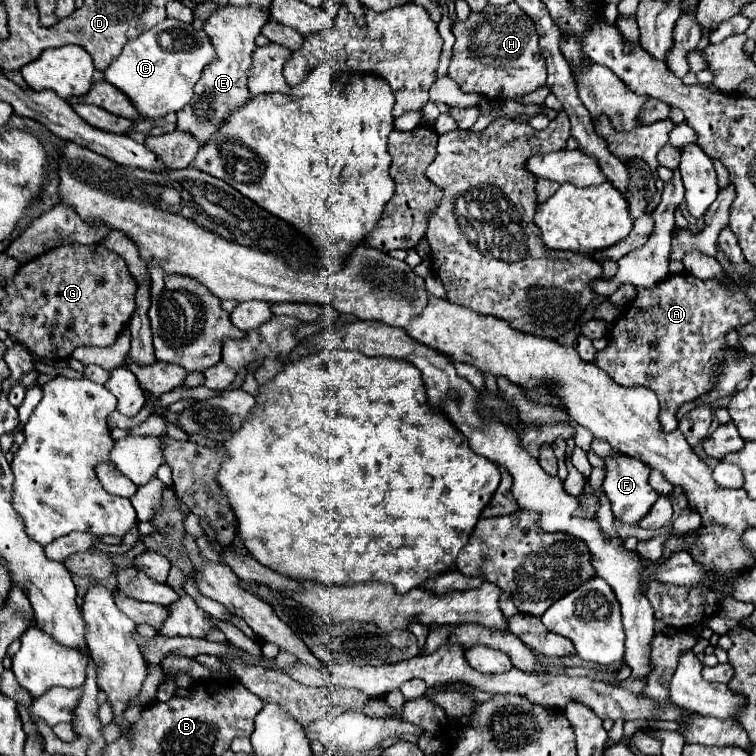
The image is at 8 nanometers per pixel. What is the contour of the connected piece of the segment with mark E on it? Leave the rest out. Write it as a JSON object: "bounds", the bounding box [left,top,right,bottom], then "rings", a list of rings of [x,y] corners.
{"bounds":[176,5,268,145],"rings":[[[248,5],[248,7],[222,7],[218,9],[204,25],[204,31],[210,39],[210,43],[216,49],[216,59],[206,65],[202,71],[202,77],[194,85],[194,97],[186,109],[180,109],[176,129],[190,133],[200,145],[206,145],[210,137],[220,129],[220,125],[226,123],[226,117],[234,113],[234,109],[240,109],[248,101],[248,69],[252,61],[252,53],[256,49],[254,39],[260,33],[262,25],[268,19],[268,9]]]}

